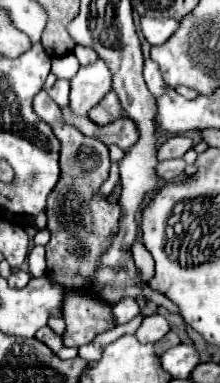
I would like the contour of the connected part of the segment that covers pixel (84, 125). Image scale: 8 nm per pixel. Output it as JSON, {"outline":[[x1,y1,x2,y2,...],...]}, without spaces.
{"outline":[[70,108,62,110,64,120,68,124,72,124,74,128,78,128,82,134,98,138,104,144,116,144,124,152,127,152,138,140,138,132,132,120,124,118,124,120,116,120,116,124,106,124,106,126,98,126,94,122,90,122,88,116,74,116,74,112,70,112]]}

